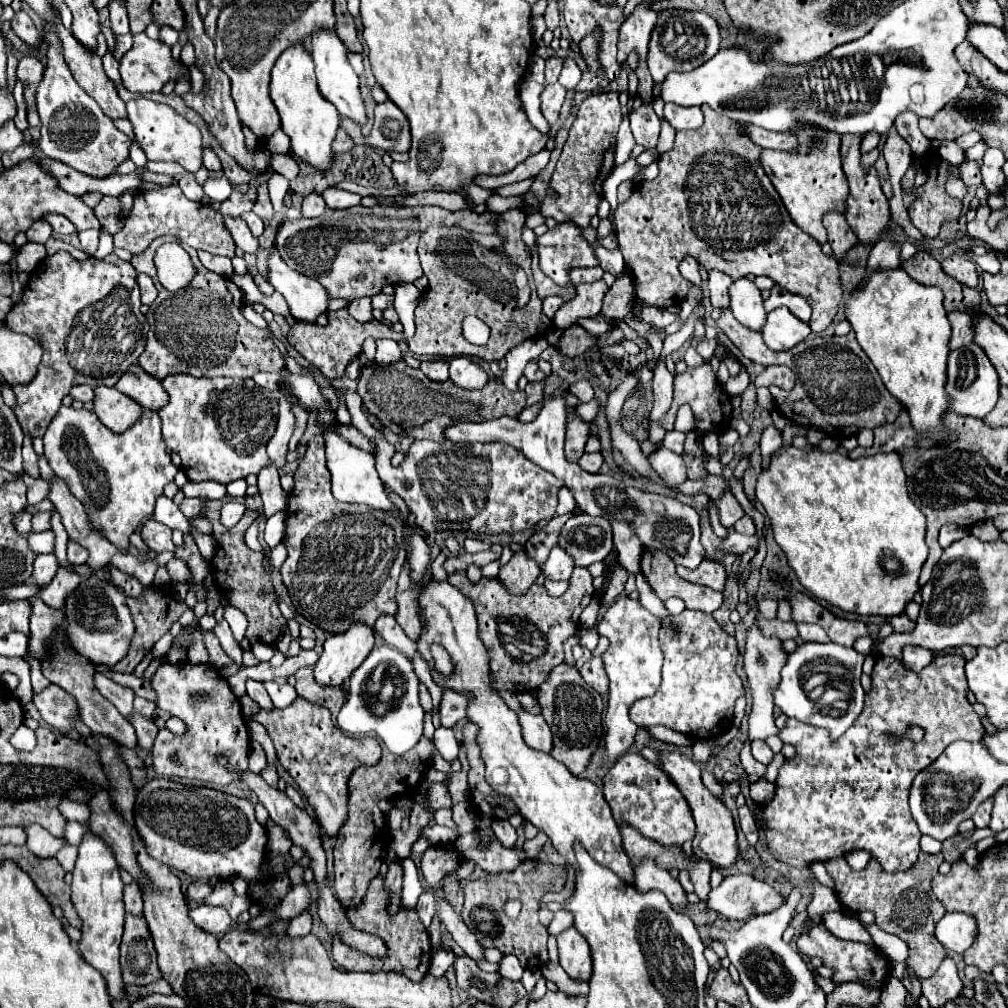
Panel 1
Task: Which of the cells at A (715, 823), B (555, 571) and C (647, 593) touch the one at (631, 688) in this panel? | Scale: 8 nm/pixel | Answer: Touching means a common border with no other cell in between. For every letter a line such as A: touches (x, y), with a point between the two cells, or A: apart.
A: apart
B: apart
C: touches (649, 611)

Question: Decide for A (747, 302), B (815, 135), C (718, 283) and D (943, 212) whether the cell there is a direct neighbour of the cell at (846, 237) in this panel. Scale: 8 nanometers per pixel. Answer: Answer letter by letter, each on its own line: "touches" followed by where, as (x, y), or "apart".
A: apart
B: touches (822, 221)
C: apart
D: apart

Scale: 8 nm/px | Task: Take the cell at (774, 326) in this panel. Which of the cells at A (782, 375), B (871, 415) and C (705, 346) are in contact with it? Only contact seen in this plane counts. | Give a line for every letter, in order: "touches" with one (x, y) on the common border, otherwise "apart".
A: apart
B: touches (780, 350)
C: apart

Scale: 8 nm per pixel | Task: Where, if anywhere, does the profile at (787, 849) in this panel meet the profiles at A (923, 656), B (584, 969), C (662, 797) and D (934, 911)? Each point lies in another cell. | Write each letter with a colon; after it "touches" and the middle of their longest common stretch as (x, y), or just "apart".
A: touches (913, 670)
B: apart
C: apart
D: touches (898, 871)

